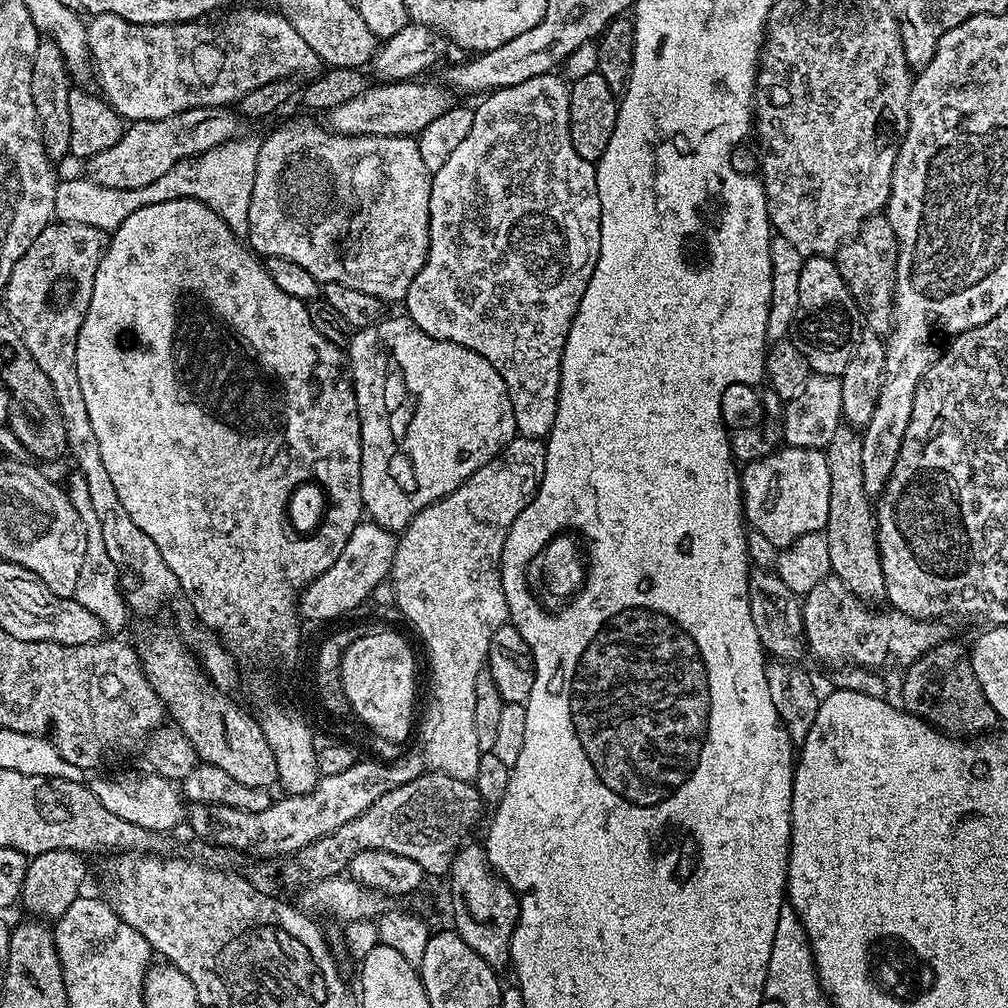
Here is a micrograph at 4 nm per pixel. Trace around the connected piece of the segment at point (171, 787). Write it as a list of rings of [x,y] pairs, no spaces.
[[[122,770],[96,777],[89,781],[89,788],[102,806],[126,822],[133,822],[143,829],[155,832],[173,831],[186,816],[186,806],[173,781],[162,778],[154,770]]]

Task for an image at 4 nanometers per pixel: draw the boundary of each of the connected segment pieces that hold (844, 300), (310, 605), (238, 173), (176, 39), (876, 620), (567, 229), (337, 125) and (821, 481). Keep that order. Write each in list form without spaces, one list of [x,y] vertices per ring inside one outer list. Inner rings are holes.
[[[810,256],[802,266],[798,285],[798,314],[794,325],[794,342],[817,376],[839,378],[846,370],[846,362],[858,346],[862,321],[854,294],[842,282],[835,259],[830,256]]]
[[[362,522],[350,534],[350,542],[346,542],[346,550],[338,554],[338,562],[326,570],[314,582],[310,582],[300,593],[298,612],[305,621],[336,620],[347,612],[352,612],[363,600],[371,597],[375,586],[389,579],[392,570],[392,559],[396,553],[397,537],[382,526],[371,522]]]
[[[229,138],[218,146],[206,150],[198,157],[180,161],[170,170],[166,170],[166,174],[162,174],[162,178],[158,178],[158,182],[150,182],[150,186],[142,186],[134,190],[99,188],[91,178],[83,178],[84,180],[61,179],[54,190],[55,219],[62,224],[94,226],[102,234],[111,234],[116,231],[118,226],[122,226],[126,217],[134,214],[134,210],[138,210],[142,206],[150,206],[167,200],[189,199],[210,206],[210,210],[214,210],[214,214],[218,214],[227,222],[232,233],[241,238],[247,237],[248,231],[244,228],[244,212],[250,214],[250,198],[254,190],[254,174],[256,173],[256,159],[260,145],[255,139],[253,141],[236,139],[240,138]]]
[[[244,8],[241,12],[229,11],[225,20],[220,20],[217,24],[204,24],[208,22],[189,22],[186,24],[135,24],[121,16],[114,14],[102,14],[101,16],[92,16],[87,21],[88,26],[88,54],[90,57],[91,67],[94,69],[94,80],[100,83],[99,91],[105,100],[111,104],[114,111],[124,117],[125,121],[135,122],[137,120],[161,120],[170,118],[179,112],[194,110],[195,108],[219,108],[221,106],[230,106],[239,102],[250,90],[258,90],[258,86],[266,86],[266,82],[274,82],[285,78],[295,77],[295,72],[312,72],[315,73],[321,67],[322,62],[306,46],[305,40],[298,38],[298,30],[290,26],[290,22],[279,11],[259,12],[256,8]]]
[[[828,575],[814,590],[803,597],[804,638],[807,647],[820,660],[836,664],[848,660],[853,665],[869,670],[883,669],[883,664],[912,664],[926,650],[949,643],[947,623],[936,620],[915,620],[895,610],[871,612],[865,601],[853,596],[837,576]],[[848,628],[852,632],[848,632]]]
[[[560,74],[535,76],[526,82],[518,82],[518,86],[498,88],[485,95],[480,105],[474,108],[474,126],[470,126],[470,134],[458,145],[454,154],[446,161],[442,170],[434,173],[430,190],[430,246],[428,257],[422,270],[410,282],[410,290],[406,297],[406,315],[426,334],[439,340],[449,340],[458,346],[466,346],[474,350],[474,354],[482,354],[498,374],[502,374],[502,382],[506,382],[510,402],[514,406],[514,422],[519,435],[530,436],[535,440],[547,437],[554,426],[554,418],[558,414],[558,394],[560,393],[560,367],[562,366],[562,350],[566,346],[566,338],[570,334],[570,326],[578,314],[578,306],[582,302],[582,294],[586,294],[586,286],[590,286],[590,278],[594,274],[594,266],[598,266],[600,257],[600,203],[598,202],[598,182],[596,181],[596,164],[582,158],[578,150],[574,150],[574,142],[570,138],[569,85]]]
[[[423,79],[376,82],[358,98],[350,98],[342,106],[334,106],[326,114],[326,124],[343,136],[411,136],[415,137],[434,118],[446,114],[454,106],[453,93],[443,83],[423,84]]]
[[[781,446],[768,456],[749,460],[740,472],[744,491],[744,514],[751,527],[762,534],[776,549],[789,548],[806,534],[823,533],[830,518],[830,466],[827,455],[819,448],[790,448]]]

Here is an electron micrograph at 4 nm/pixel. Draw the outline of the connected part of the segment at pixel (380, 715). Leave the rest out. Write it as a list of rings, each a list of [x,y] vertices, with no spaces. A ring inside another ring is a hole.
[[[372,630],[360,637],[346,652],[339,668],[341,690],[349,700],[354,716],[357,716],[372,732],[377,732],[384,740],[393,740],[400,744],[408,735],[413,735],[412,711],[416,708],[416,656],[404,636],[396,632],[378,632]]]

